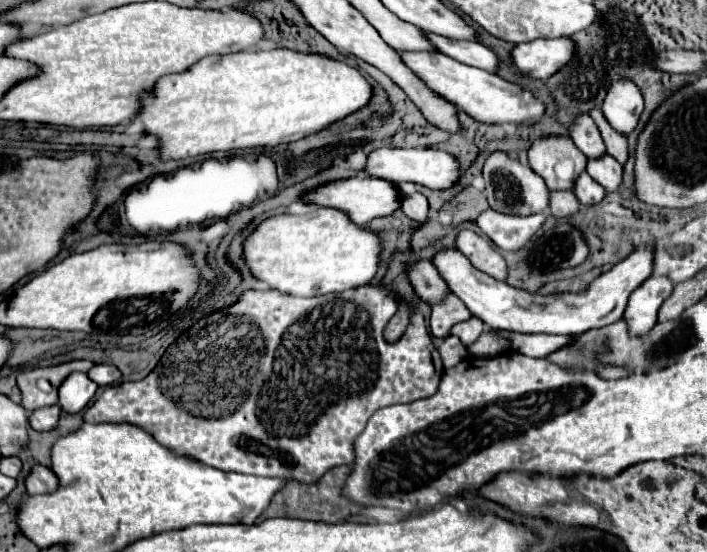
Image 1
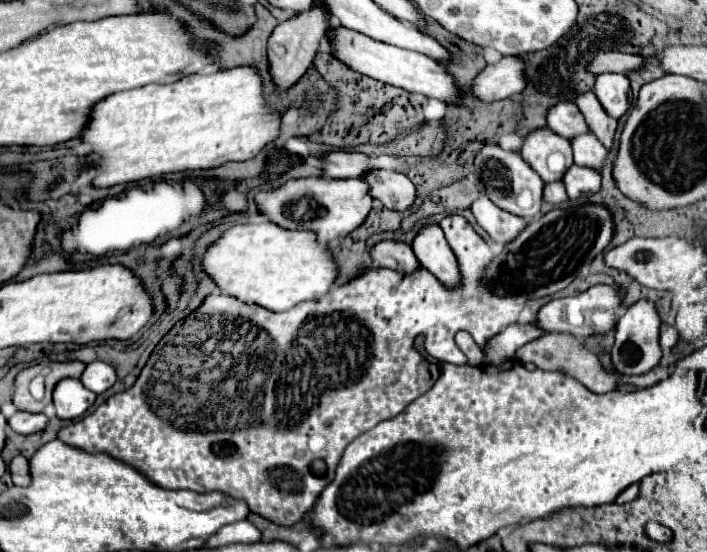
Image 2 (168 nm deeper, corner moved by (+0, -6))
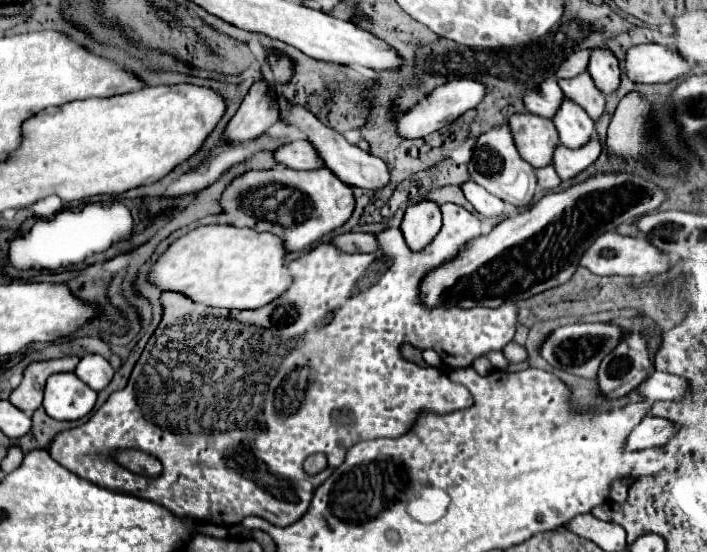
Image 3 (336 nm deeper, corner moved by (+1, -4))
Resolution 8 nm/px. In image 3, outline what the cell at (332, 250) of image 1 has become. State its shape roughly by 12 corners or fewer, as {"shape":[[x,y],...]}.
{"shape":[[227,224],[177,238],[149,268],[163,292],[255,310],[287,290],[287,250]]}

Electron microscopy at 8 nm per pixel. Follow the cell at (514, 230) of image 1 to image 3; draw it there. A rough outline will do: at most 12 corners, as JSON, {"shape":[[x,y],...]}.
{"shape":[[475,182],[461,186],[483,216],[501,216],[505,202]]}

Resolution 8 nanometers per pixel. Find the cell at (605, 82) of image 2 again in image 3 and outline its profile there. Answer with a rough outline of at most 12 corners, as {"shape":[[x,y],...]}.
{"shape":[[593,48],[587,70],[603,94],[619,86],[619,60]]}

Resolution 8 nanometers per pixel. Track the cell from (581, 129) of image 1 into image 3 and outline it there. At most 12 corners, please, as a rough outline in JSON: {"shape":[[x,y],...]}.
{"shape":[[557,80],[525,92],[527,112],[549,118],[561,106]]}

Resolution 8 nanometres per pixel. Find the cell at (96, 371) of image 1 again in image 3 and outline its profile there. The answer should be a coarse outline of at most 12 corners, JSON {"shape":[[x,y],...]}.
{"shape":[[85,354],[75,374],[93,390],[103,390],[111,364],[99,354]]}

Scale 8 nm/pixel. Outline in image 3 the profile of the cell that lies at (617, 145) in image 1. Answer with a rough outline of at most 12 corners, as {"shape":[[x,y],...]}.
{"shape":[[589,72],[559,80],[563,94],[593,120],[603,114],[605,98]]}

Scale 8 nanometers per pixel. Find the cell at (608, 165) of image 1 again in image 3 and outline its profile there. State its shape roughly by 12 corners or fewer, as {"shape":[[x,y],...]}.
{"shape":[[563,98],[551,120],[561,144],[579,148],[595,134],[579,104]]}

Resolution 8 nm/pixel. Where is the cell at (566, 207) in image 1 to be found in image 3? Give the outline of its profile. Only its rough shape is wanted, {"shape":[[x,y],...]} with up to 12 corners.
{"shape":[[553,166],[537,168],[537,184],[553,190],[561,180]]}

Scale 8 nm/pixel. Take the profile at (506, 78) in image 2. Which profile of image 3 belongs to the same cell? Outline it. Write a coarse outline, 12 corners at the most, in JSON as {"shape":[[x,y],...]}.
{"shape":[[453,80],[397,118],[407,140],[429,136],[475,108],[487,88]]}

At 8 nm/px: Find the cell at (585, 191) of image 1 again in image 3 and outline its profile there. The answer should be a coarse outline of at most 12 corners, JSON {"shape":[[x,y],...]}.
{"shape":[[597,134],[575,150],[559,144],[553,166],[561,180],[577,176],[601,154]]}

